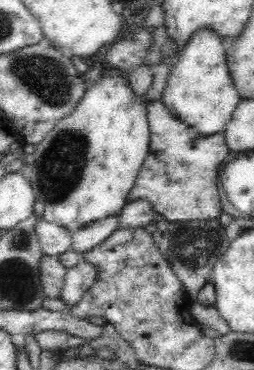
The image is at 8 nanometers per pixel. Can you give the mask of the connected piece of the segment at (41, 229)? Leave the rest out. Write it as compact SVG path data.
M36 201L34 211L40 216L40 224L35 227L35 232L39 237L41 250L44 256L58 257L72 248L72 233L63 227L43 221L43 218L41 218L42 210L42 203Z

